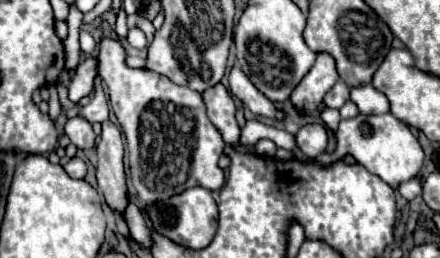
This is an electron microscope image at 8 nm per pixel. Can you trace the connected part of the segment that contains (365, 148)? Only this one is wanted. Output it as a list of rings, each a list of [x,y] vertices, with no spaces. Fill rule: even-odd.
[[[358,115],[354,119],[340,121],[338,133],[338,147],[333,153],[322,153],[316,161],[321,165],[330,165],[344,155],[352,155],[362,167],[366,167],[370,173],[378,175],[384,183],[388,183],[392,189],[398,189],[400,183],[410,181],[418,175],[424,159],[424,151],[418,143],[418,139],[412,135],[406,123],[398,121],[394,115]]]

